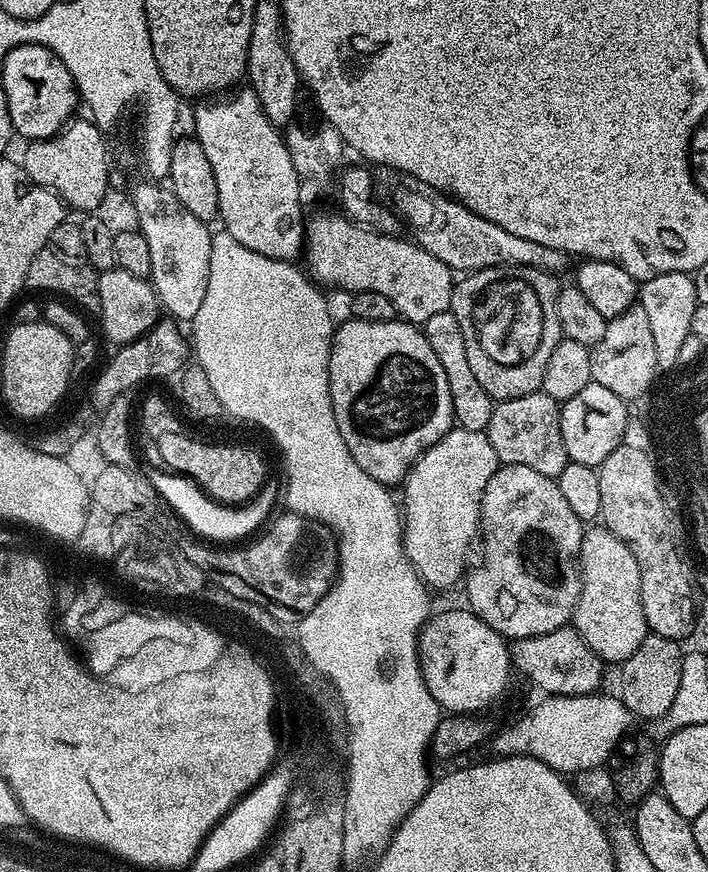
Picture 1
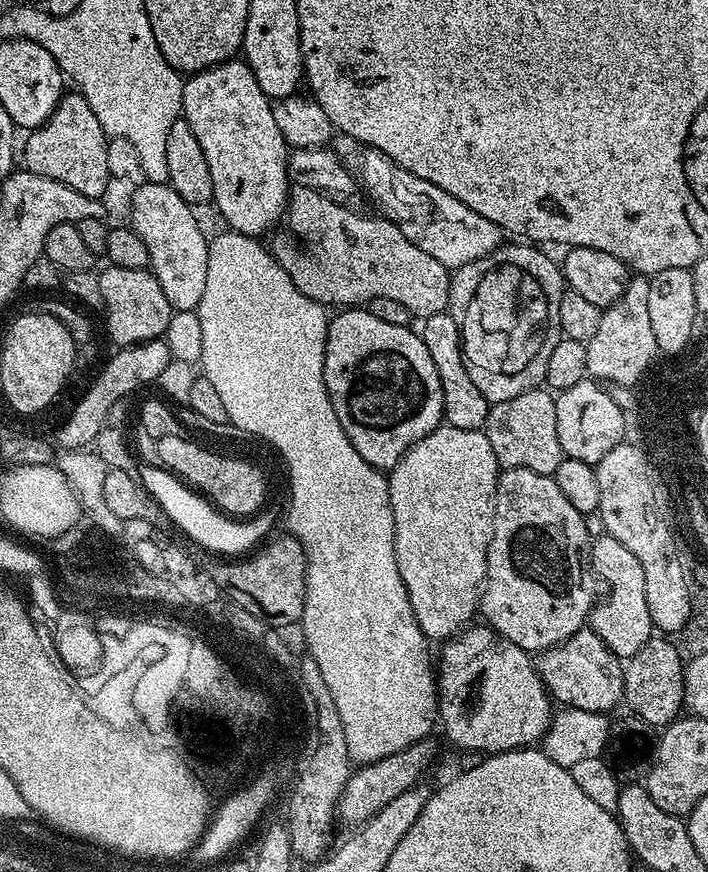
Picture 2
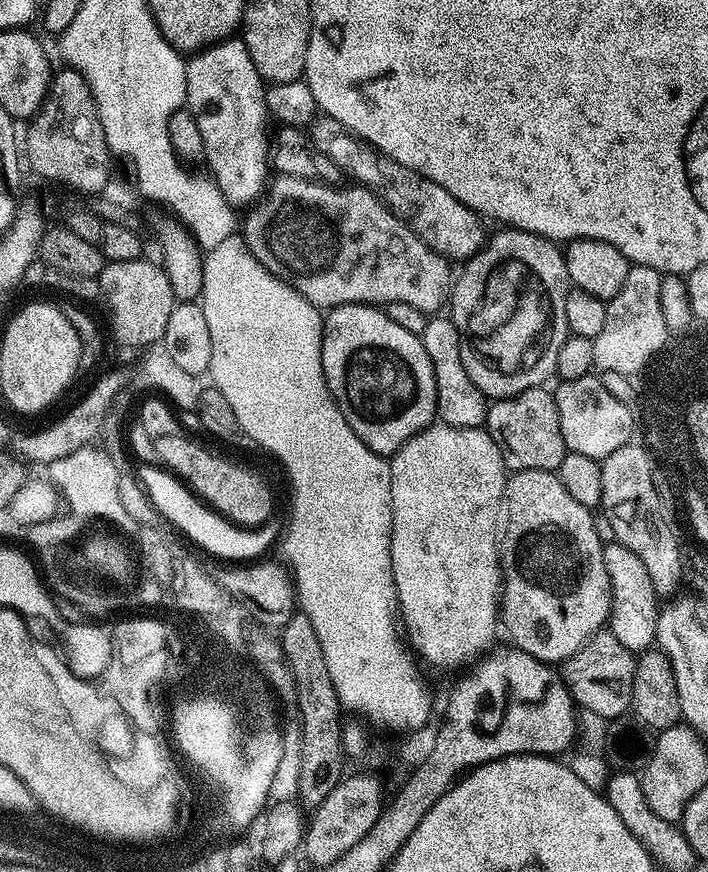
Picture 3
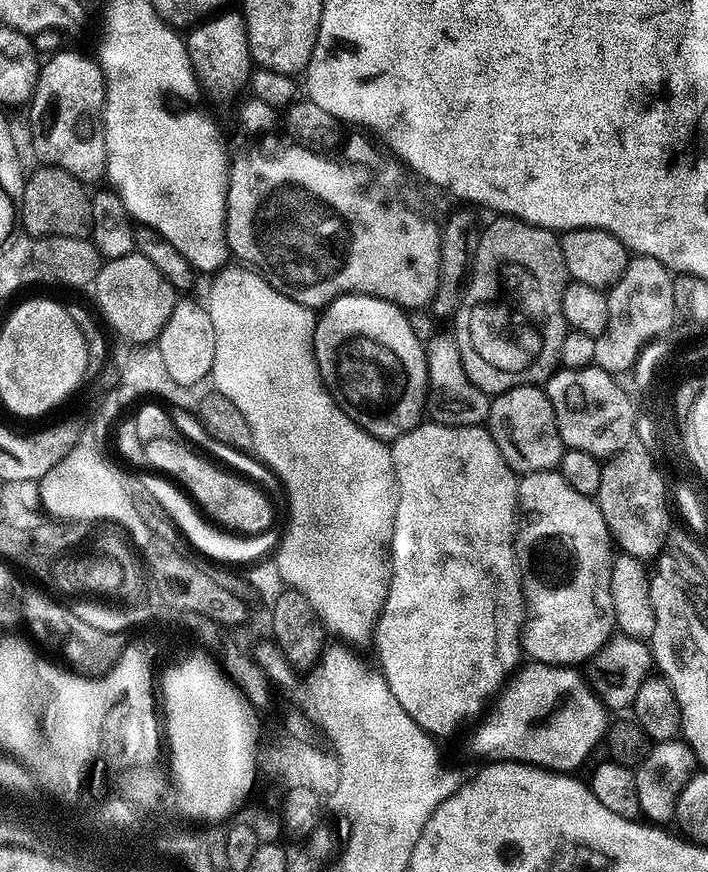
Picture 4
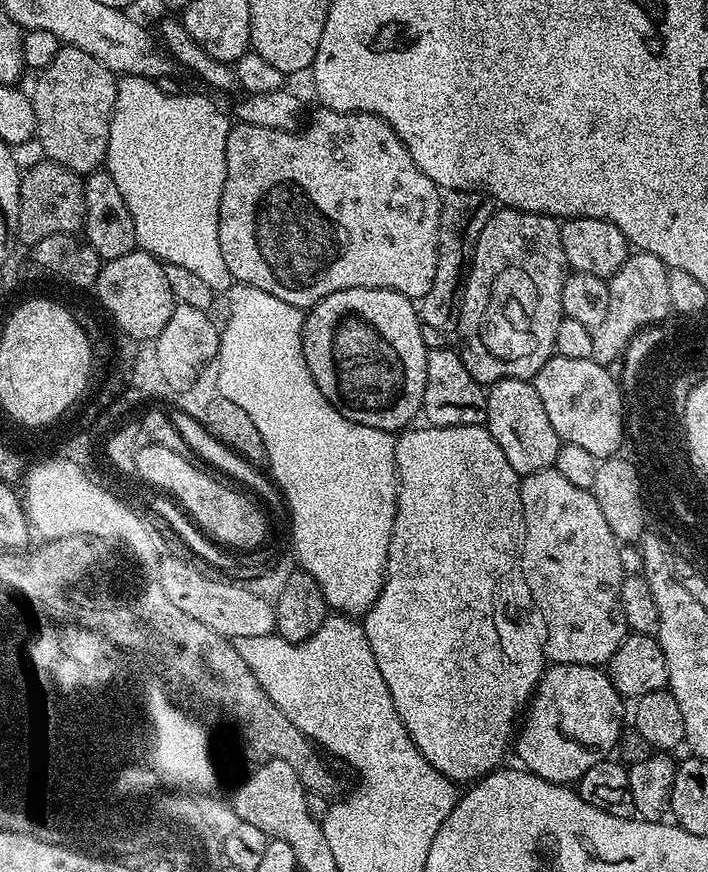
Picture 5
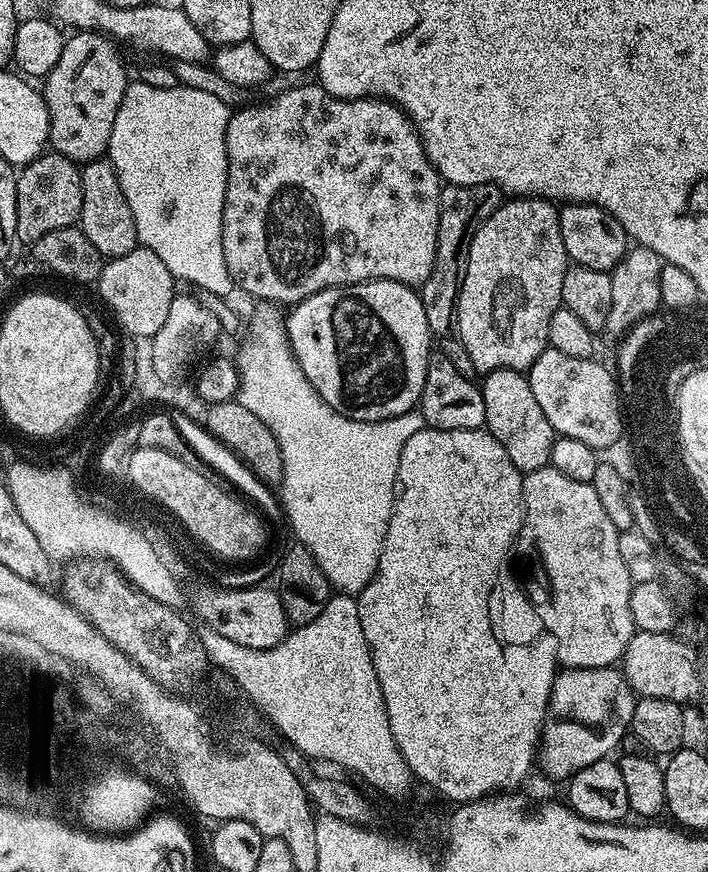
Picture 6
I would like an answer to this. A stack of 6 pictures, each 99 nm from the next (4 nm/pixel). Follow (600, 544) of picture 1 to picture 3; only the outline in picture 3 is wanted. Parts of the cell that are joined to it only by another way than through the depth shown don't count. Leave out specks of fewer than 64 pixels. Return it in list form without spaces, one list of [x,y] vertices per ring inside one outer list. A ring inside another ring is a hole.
[[[615,542],[605,543],[604,561],[612,587],[612,610],[610,613],[610,630],[622,646],[634,654],[651,649],[656,644],[656,623],[658,622],[658,597],[646,566],[626,546]]]

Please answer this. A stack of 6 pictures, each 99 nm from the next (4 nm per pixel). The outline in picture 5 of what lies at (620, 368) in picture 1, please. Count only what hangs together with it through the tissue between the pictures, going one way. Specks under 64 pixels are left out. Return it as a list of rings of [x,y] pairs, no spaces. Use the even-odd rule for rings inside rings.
[[[633,251],[628,261],[608,280],[610,306],[606,318],[592,329],[594,350],[592,359],[605,366],[619,361],[624,356],[631,340],[646,328],[661,321],[667,321],[672,307],[670,306],[670,289],[668,287],[669,267],[663,264],[654,254]]]

